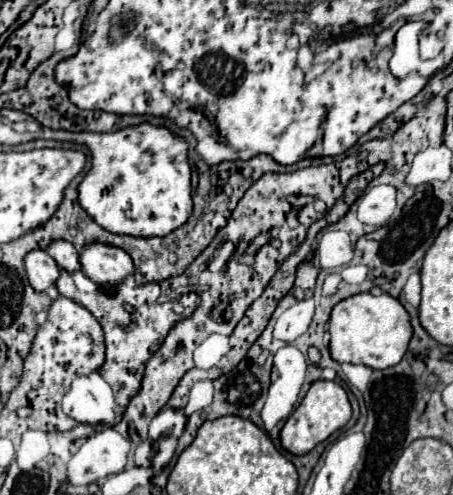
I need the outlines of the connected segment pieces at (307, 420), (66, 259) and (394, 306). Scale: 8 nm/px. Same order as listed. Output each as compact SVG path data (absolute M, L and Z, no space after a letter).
M317 380L311 384L309 392L289 416L285 426L281 428L281 446L291 454L305 454L311 452L319 442L327 440L333 432L343 428L351 418L351 404L347 392L337 382Z
M53 240L49 246L47 246L47 252L49 256L59 264L59 268L67 270L67 272L75 272L81 268L79 264L79 254L75 250L75 246L67 240Z
M361 292L333 306L329 334L329 352L333 360L365 364L375 370L385 370L389 366L399 364L399 360L407 352L413 328L407 310L397 298L393 298L387 292L381 292L379 296L373 296L371 292Z

